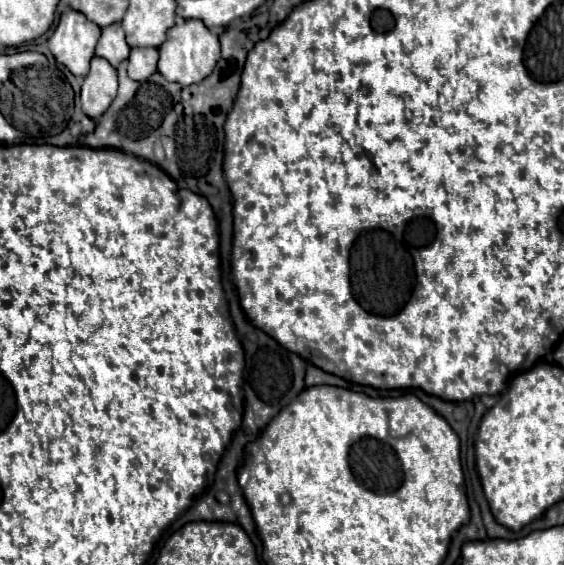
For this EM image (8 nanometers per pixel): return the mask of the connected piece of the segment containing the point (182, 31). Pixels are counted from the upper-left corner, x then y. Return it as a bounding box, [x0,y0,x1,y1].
[157,20,221,86]

